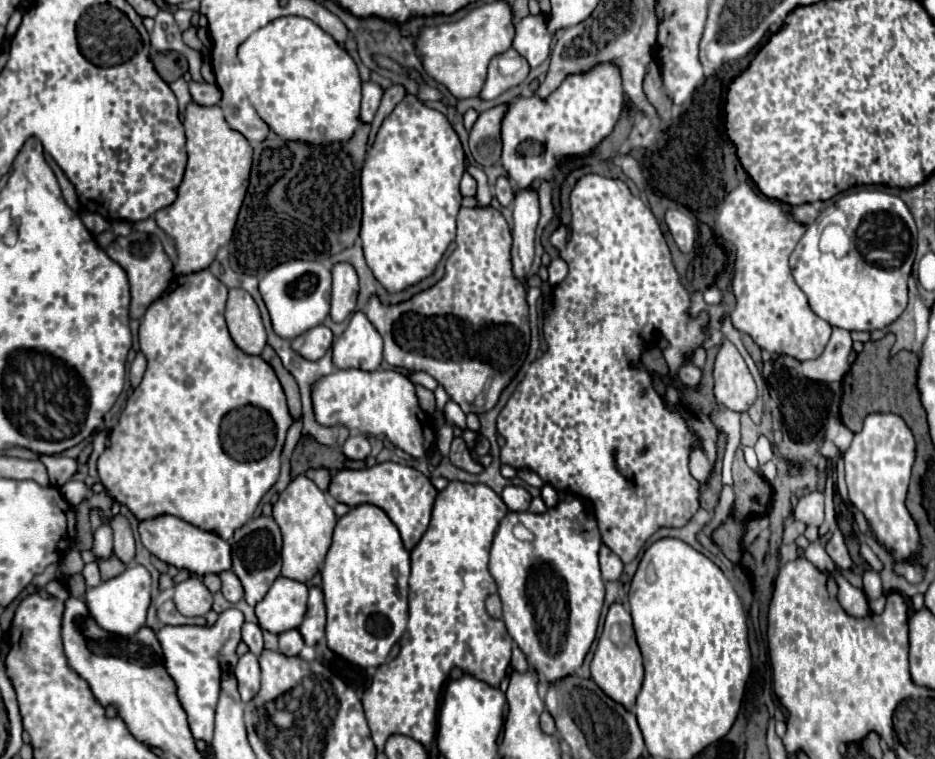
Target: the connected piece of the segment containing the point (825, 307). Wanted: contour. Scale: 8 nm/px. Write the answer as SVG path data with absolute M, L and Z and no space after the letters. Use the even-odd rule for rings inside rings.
M862 189L858 193L840 197L836 203L832 203L818 215L818 219L806 229L804 237L792 251L790 269L798 287L806 293L808 303L818 317L828 321L832 327L842 327L846 331L876 331L896 321L906 309L908 277L914 263L914 255L916 255L916 223L906 203L896 195ZM832 223L840 225L852 239L852 247L848 255L842 259L836 259L832 253L822 253L818 249L822 229Z

